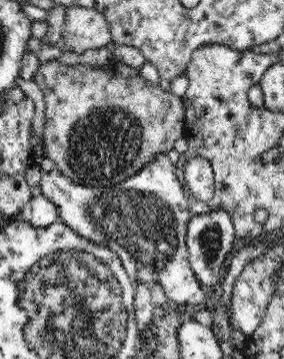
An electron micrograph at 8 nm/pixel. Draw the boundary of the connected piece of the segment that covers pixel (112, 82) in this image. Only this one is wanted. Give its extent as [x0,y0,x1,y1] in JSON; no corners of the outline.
[32,59,185,188]

